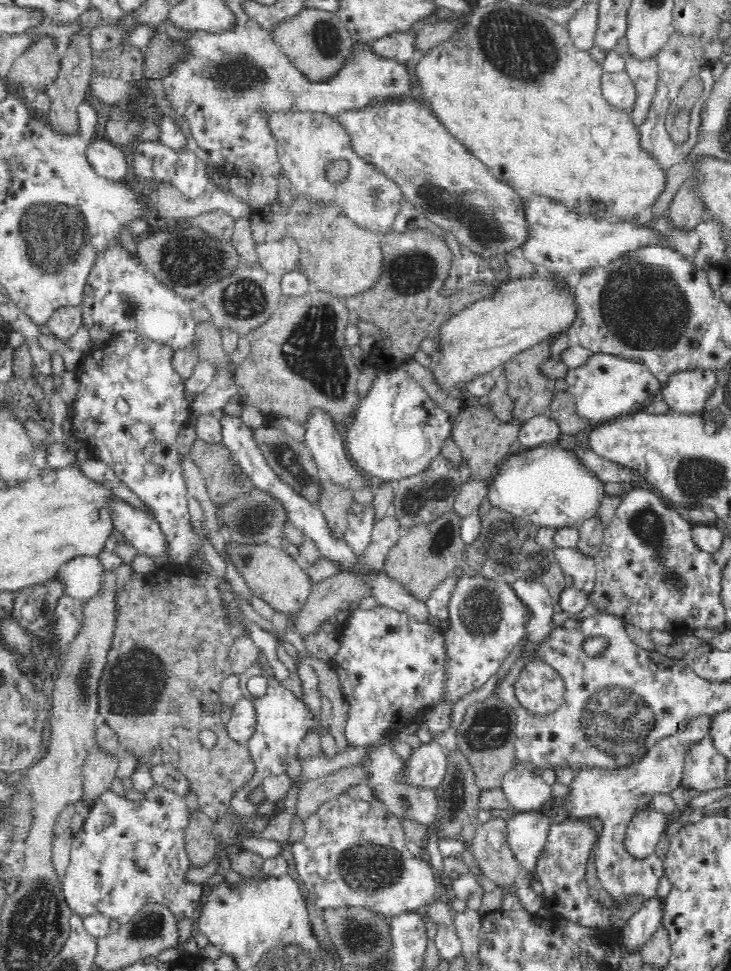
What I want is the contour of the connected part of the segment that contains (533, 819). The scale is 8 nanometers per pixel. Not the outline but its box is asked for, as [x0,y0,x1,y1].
[506,811,552,874]

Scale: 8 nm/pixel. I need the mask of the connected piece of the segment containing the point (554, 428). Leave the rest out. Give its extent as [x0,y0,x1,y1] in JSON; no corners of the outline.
[518,413,561,448]

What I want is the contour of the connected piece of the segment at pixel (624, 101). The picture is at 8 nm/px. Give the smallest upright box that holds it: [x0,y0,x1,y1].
[602,70,638,110]

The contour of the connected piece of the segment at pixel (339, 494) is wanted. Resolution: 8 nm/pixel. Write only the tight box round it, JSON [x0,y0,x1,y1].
[318,478,355,540]

